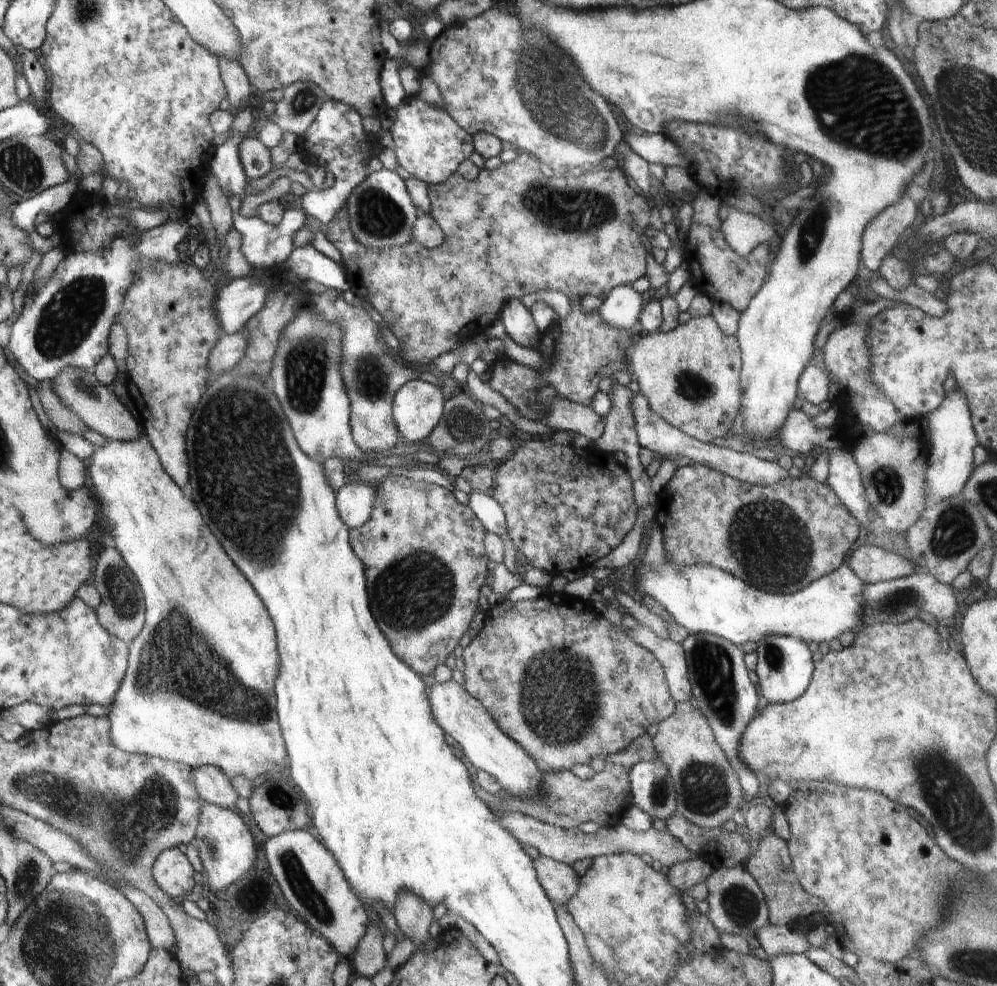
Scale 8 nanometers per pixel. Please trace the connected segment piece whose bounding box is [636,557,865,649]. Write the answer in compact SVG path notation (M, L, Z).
M665 557L657 566L658 570L650 570L636 578L636 588L656 600L688 633L712 634L738 646L760 642L766 636L790 636L811 647L824 649L844 632L856 633L865 626L860 598L864 582L847 562L838 565L832 574L790 594L765 593L710 564L692 564L675 570L674 564Z

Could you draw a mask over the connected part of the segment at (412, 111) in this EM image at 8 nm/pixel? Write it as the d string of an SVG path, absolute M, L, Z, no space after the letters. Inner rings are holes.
M413 96L396 108L396 119L390 130L394 139L394 152L401 172L426 184L442 184L455 174L460 162L469 159L475 152L472 135L462 130L447 110L438 110L428 102Z

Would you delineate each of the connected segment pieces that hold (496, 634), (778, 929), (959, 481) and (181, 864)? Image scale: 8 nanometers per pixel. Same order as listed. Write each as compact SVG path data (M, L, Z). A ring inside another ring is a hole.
M551 592L546 596L520 600L520 602L512 602L508 599L497 602L485 613L480 633L464 642L463 654L459 661L465 678L463 687L482 703L482 706L490 713L492 720L496 722L496 726L508 738L512 738L518 746L522 746L522 750L528 752L528 756L538 764L538 768L543 773L568 771L573 766L589 764L594 756L604 758L614 752L620 752L630 746L635 738L646 733L650 725L666 720L675 709L675 702L670 694L660 661L649 650L636 644L622 625L608 622L598 607L565 592Z
M769 922L760 930L756 930L754 936L768 957L778 956L778 954L804 955L804 952L808 952L808 948L811 947L805 933Z
M956 387L943 397L936 410L924 417L930 428L929 462L924 474L926 482L926 506L940 500L960 496L974 469L973 452L979 444L972 426L972 415L964 392Z
M178 847L160 852L154 861L152 872L160 890L177 901L198 889L192 877L194 868Z

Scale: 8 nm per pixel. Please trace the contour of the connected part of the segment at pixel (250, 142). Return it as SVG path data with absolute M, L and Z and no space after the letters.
M243 138L238 154L240 154L240 164L245 175L252 180L266 176L276 166L270 159L272 152L258 138Z

